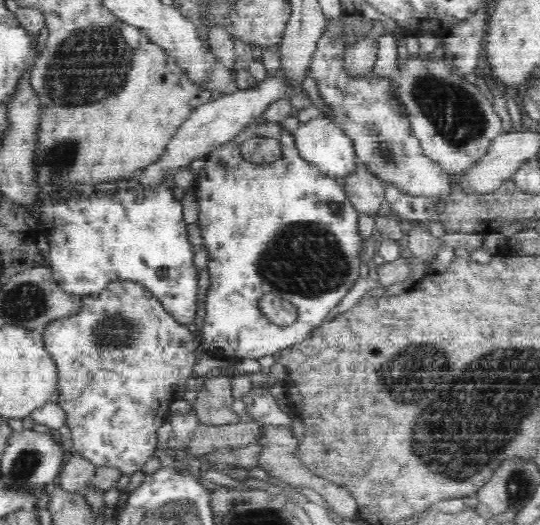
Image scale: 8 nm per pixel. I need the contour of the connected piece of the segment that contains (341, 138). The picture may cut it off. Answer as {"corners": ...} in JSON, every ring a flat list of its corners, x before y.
{"corners":[[323,115,309,121,299,123,297,129,293,132,296,147,301,158,309,162,313,166,317,166,317,170,321,174,329,176,335,180,336,178,347,178,358,169,358,160,354,152,353,141,345,132,341,130,339,125]]}

